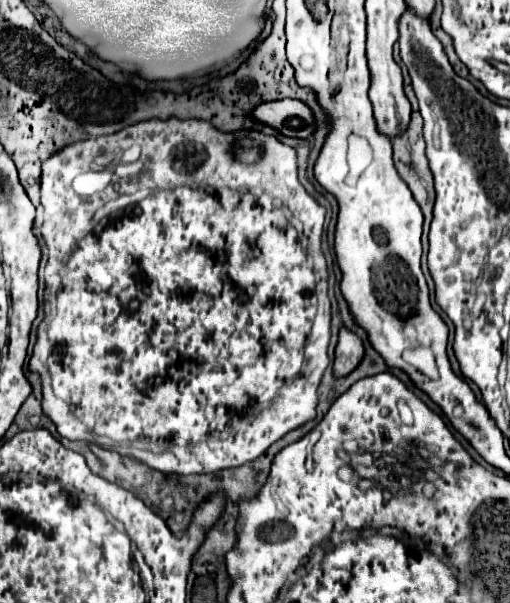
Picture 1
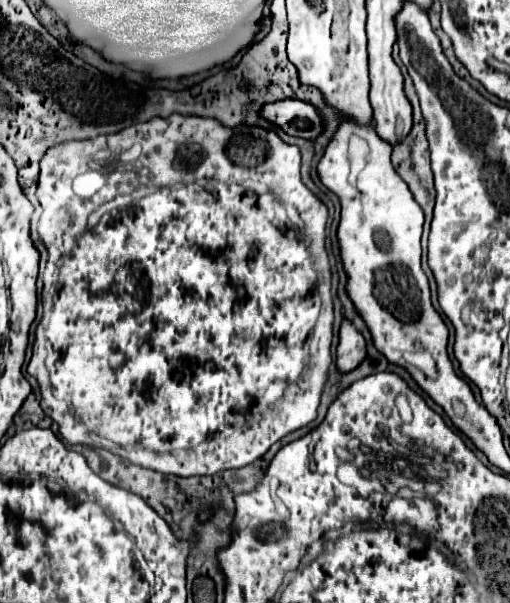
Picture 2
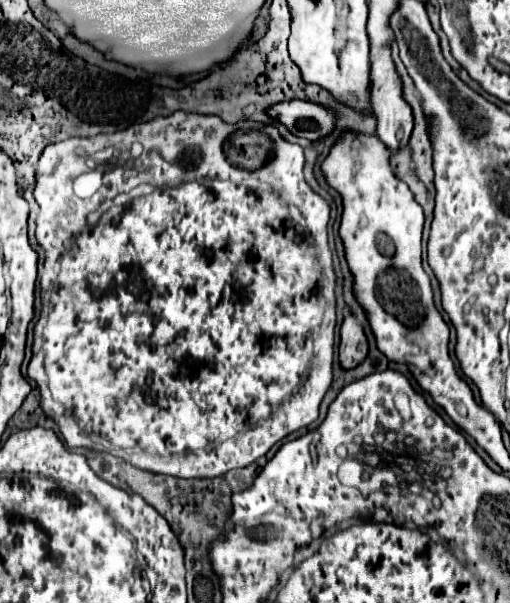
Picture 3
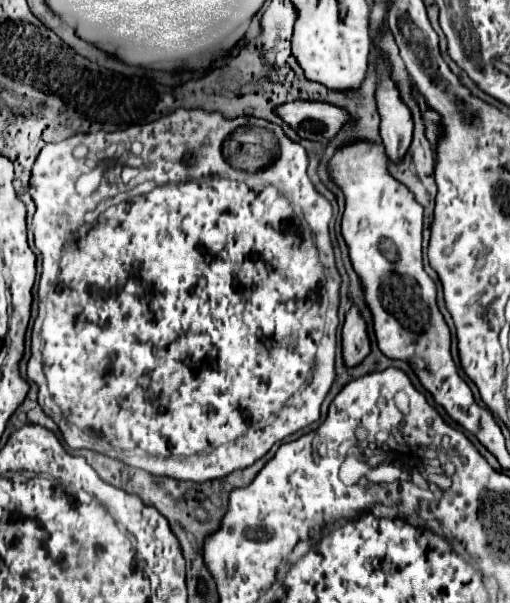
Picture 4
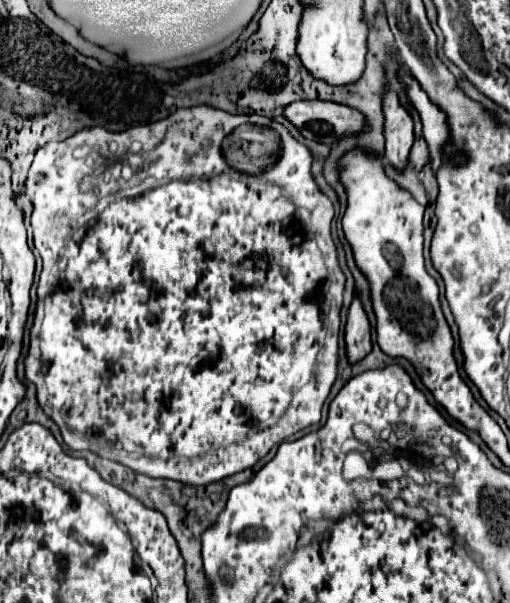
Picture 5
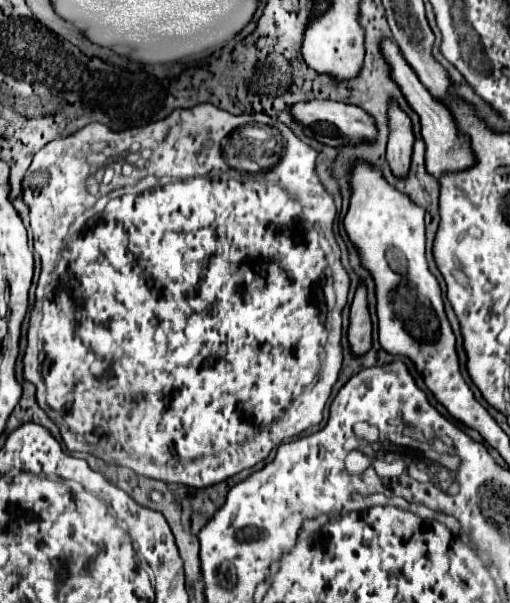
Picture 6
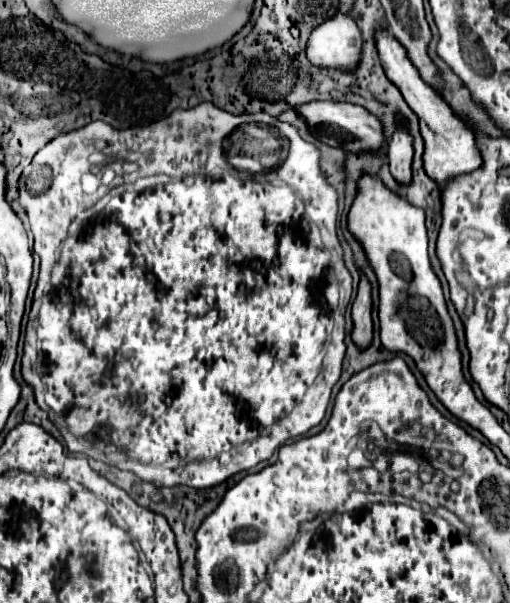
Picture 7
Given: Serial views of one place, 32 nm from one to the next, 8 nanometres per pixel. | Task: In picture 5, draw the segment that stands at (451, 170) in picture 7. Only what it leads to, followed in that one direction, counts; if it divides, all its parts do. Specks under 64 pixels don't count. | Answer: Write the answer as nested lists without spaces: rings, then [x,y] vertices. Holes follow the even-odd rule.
[[[400,68],[400,76],[406,82],[406,92],[420,112],[422,124],[424,124],[424,138],[430,146],[430,156],[432,156],[432,168],[438,168],[442,164],[442,148],[450,140],[450,130],[446,124],[444,112],[440,112],[426,96],[422,88],[418,88],[416,80],[408,74],[406,68]]]

